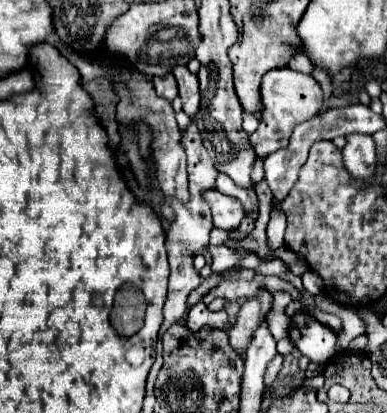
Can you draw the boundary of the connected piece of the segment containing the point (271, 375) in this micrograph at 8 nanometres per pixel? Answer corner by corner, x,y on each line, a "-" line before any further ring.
277,353
277,355
269,361
269,365
267,365
267,371
265,371
265,385
271,385
271,383
277,379
277,373
279,373
281,365
283,365
283,355

